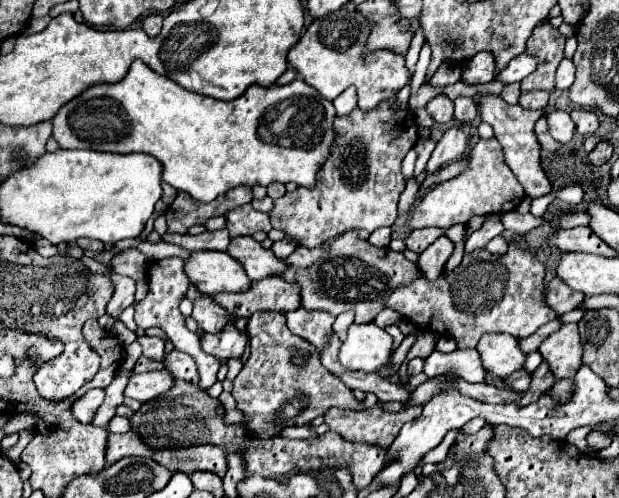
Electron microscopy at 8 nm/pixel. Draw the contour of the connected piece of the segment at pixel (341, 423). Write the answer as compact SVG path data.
M376 403L366 411L330 409L324 419L330 431L336 431L346 441L366 441L388 447L398 435L398 429L402 429L406 421L420 417L420 411L420 405L412 405L398 413L386 413L382 403Z

